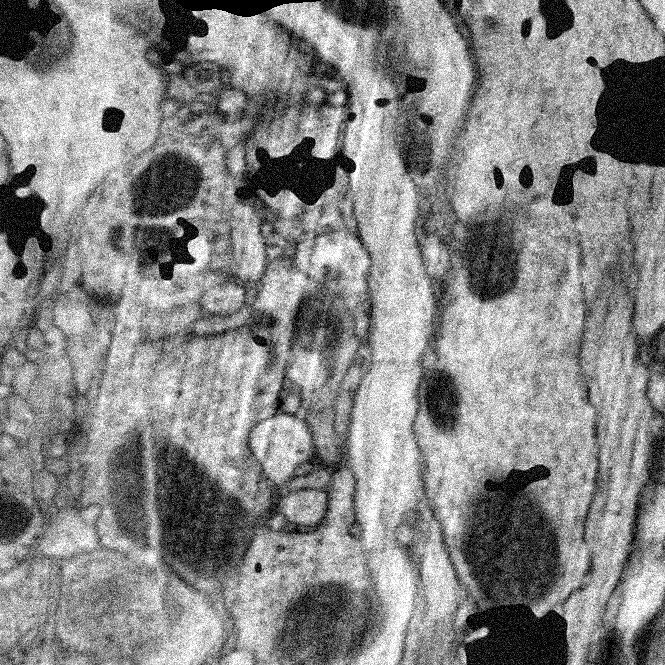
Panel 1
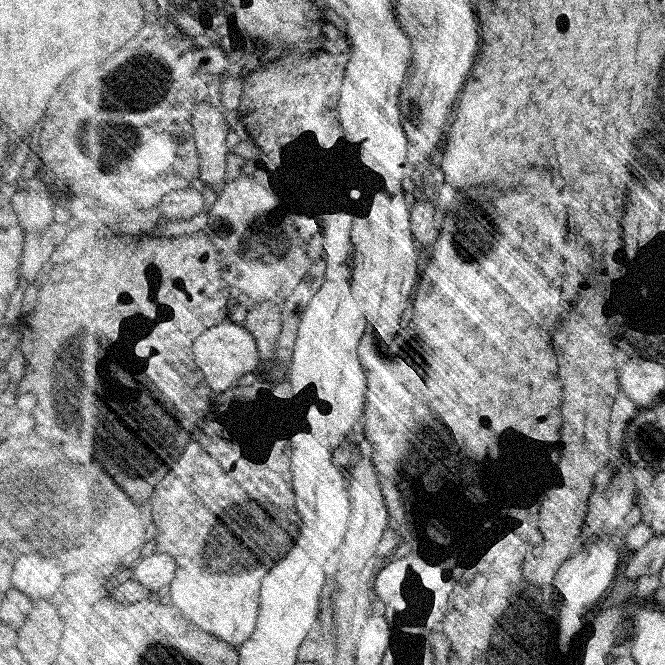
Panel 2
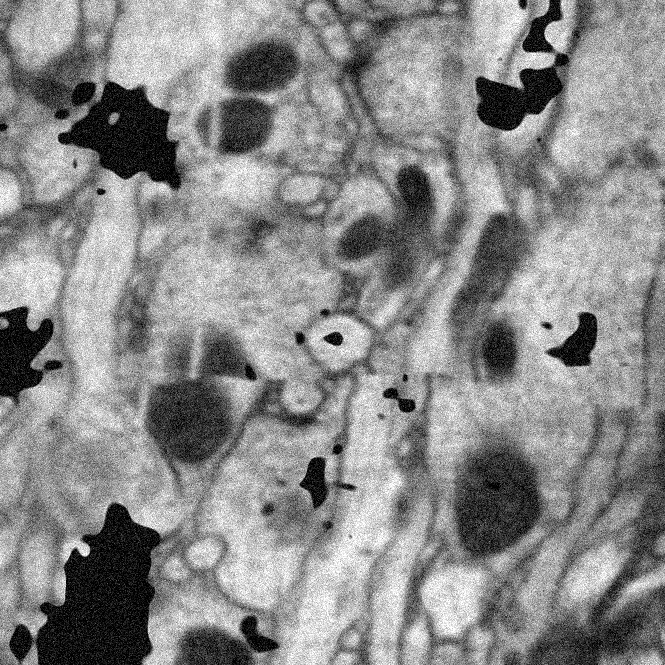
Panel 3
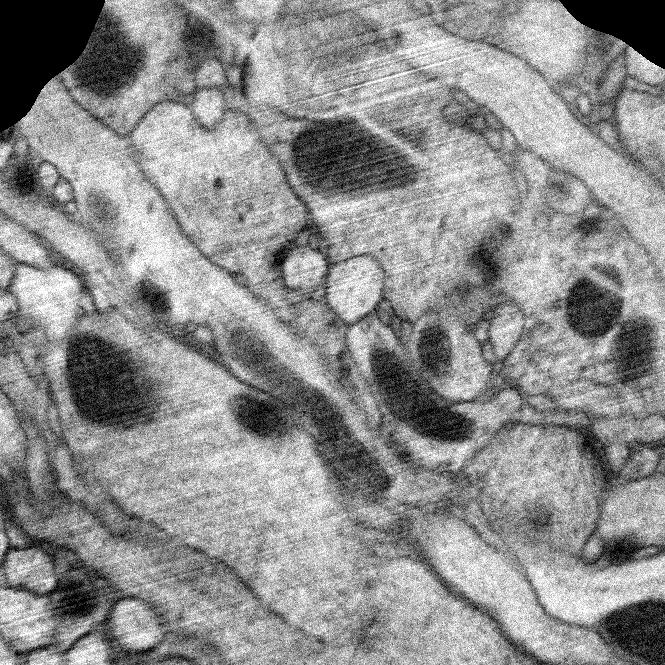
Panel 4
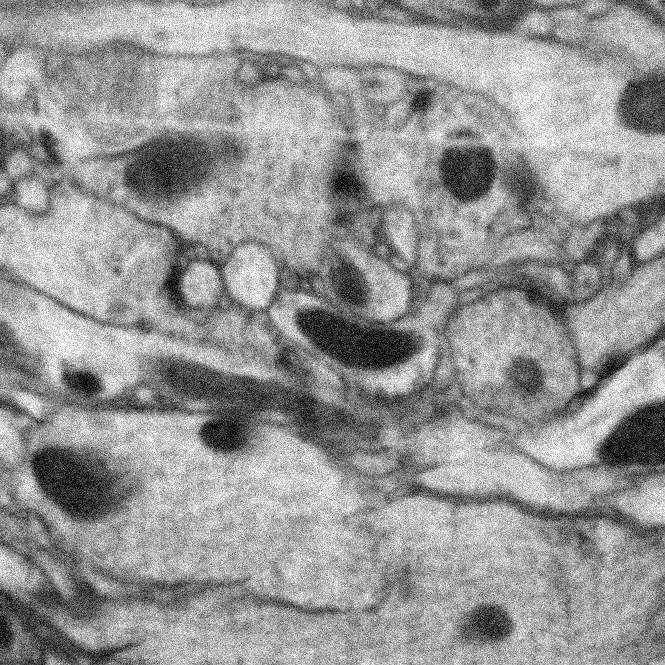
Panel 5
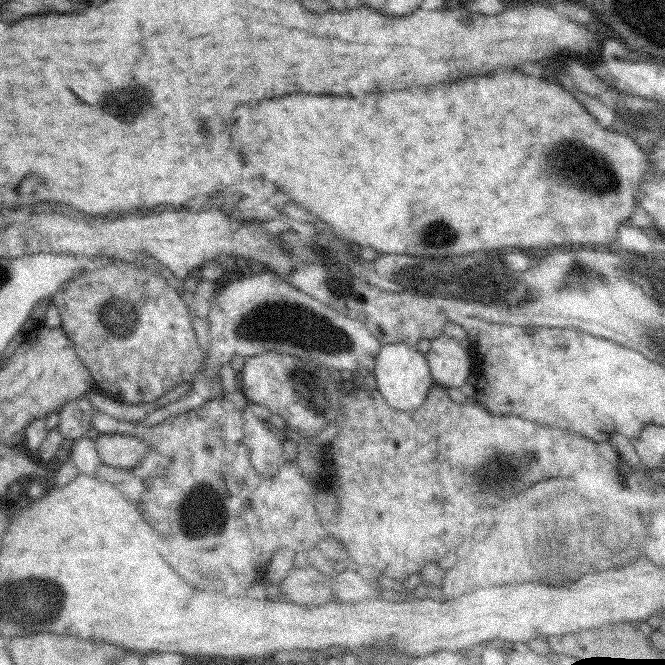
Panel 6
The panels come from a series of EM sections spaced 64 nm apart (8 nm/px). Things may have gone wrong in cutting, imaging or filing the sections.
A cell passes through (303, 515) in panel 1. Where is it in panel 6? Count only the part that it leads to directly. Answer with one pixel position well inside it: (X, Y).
(449, 362)

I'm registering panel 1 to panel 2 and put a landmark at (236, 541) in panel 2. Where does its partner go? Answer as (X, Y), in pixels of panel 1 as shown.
(313, 631)

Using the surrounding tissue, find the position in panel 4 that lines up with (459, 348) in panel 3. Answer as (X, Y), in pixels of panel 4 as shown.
(291, 388)

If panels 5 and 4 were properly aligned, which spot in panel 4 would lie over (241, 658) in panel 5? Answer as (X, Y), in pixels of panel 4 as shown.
(183, 616)

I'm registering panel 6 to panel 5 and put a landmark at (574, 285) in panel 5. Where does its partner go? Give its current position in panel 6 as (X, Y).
(81, 415)

